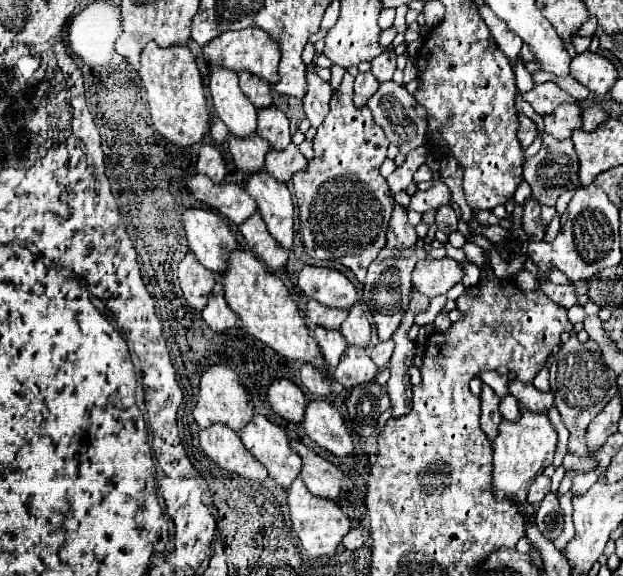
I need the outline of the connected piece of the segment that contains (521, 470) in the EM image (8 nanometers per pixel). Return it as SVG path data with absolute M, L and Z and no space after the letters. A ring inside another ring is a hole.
M522 405L520 409L520 421L502 421L502 427L498 427L498 437L494 441L494 491L504 491L510 499L512 495L518 497L520 503L526 503L526 493L534 477L538 477L548 465L552 465L552 457L556 451L556 431L548 419L546 413L530 411Z

